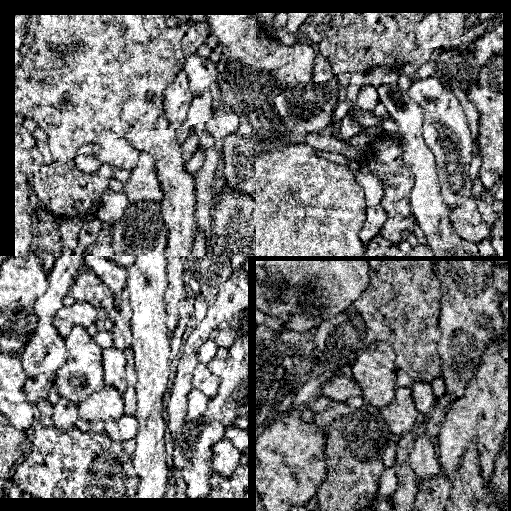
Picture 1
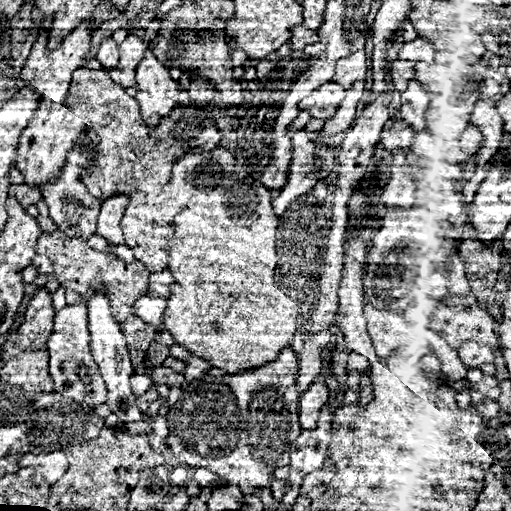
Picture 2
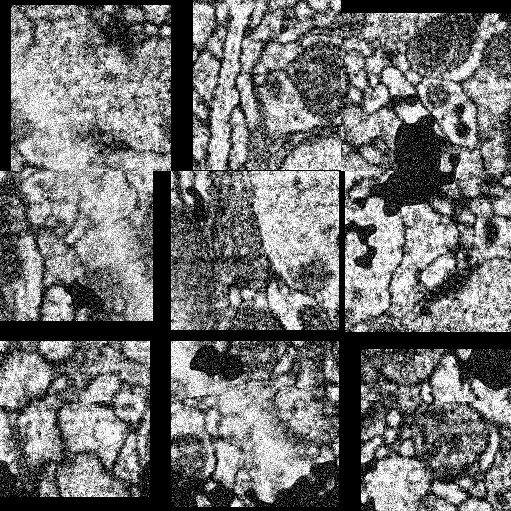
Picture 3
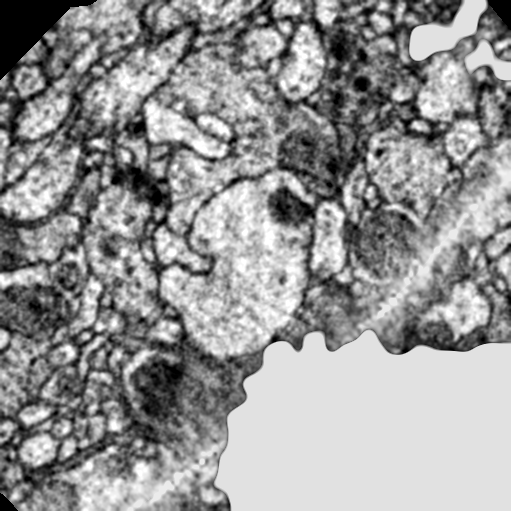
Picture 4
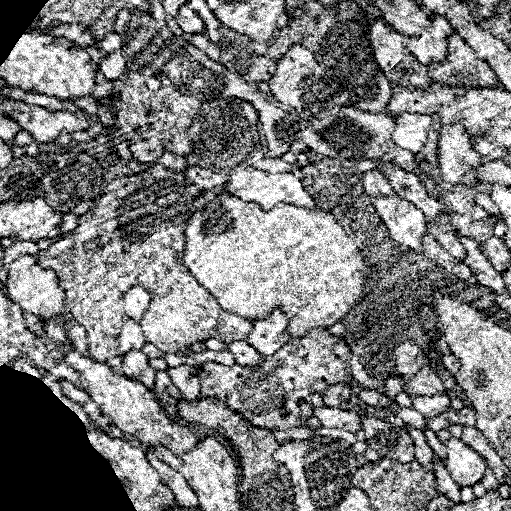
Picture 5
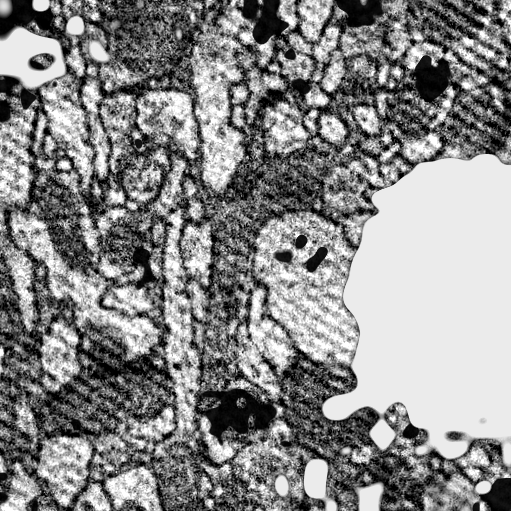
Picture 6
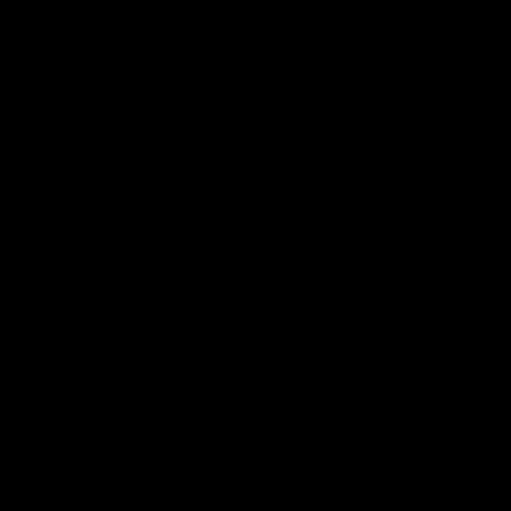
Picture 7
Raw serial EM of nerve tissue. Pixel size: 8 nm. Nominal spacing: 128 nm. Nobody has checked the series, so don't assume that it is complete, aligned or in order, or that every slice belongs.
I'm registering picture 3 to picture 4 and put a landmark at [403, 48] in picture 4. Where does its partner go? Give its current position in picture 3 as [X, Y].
[440, 495]

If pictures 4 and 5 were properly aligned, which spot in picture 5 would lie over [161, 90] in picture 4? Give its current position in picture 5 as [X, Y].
[103, 348]

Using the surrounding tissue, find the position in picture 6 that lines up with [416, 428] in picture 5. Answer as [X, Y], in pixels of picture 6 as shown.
[324, 71]

